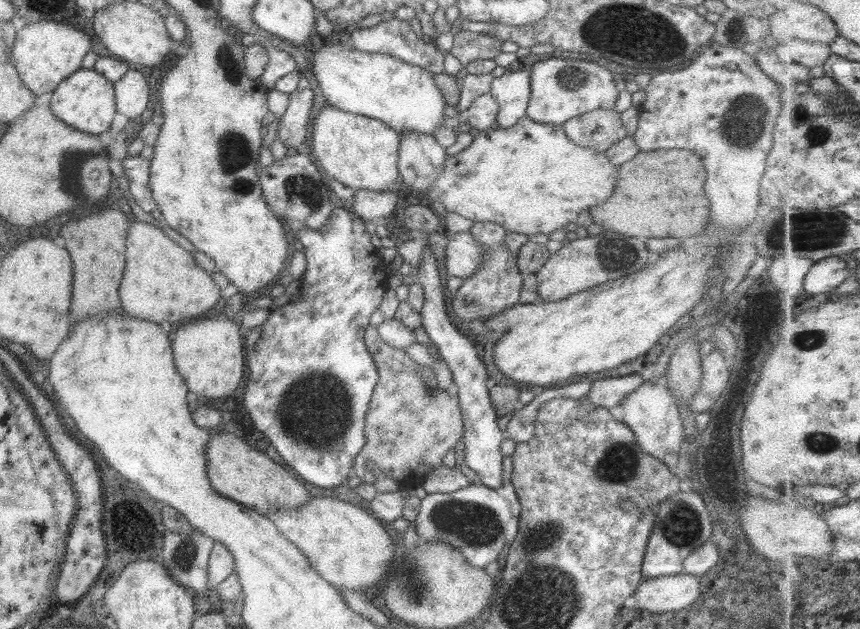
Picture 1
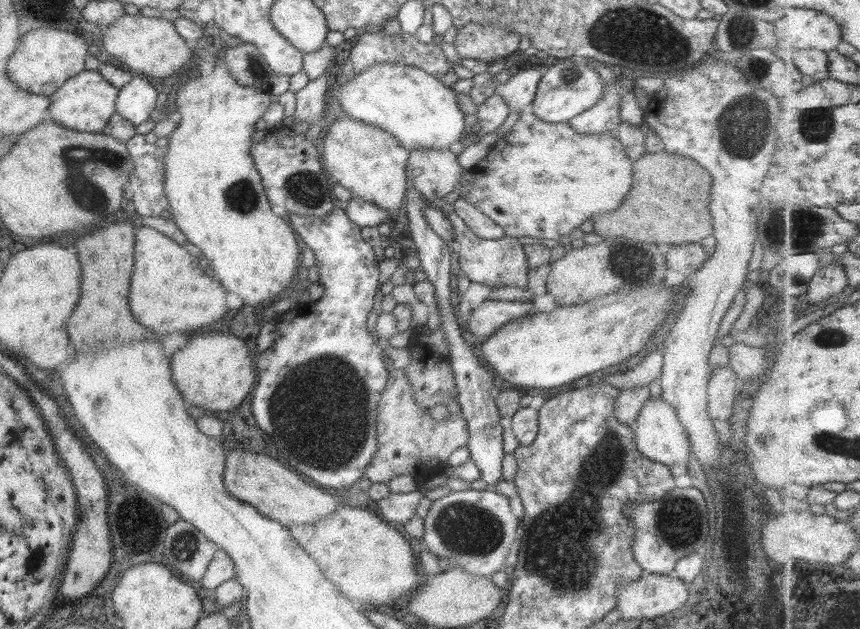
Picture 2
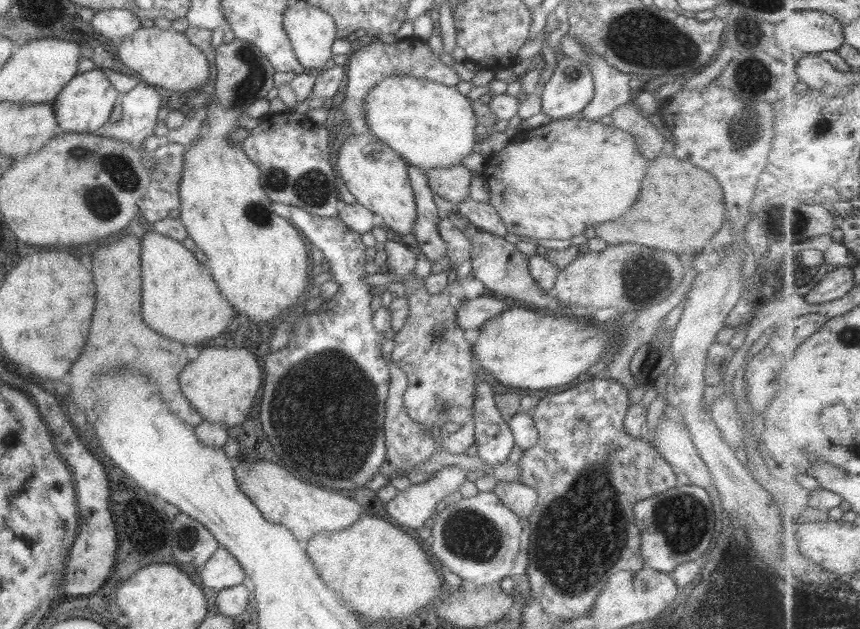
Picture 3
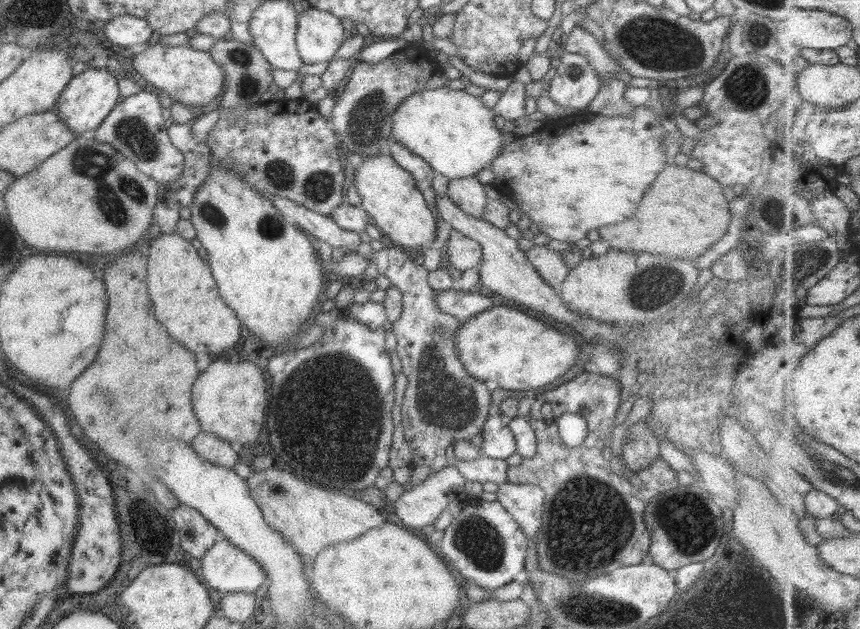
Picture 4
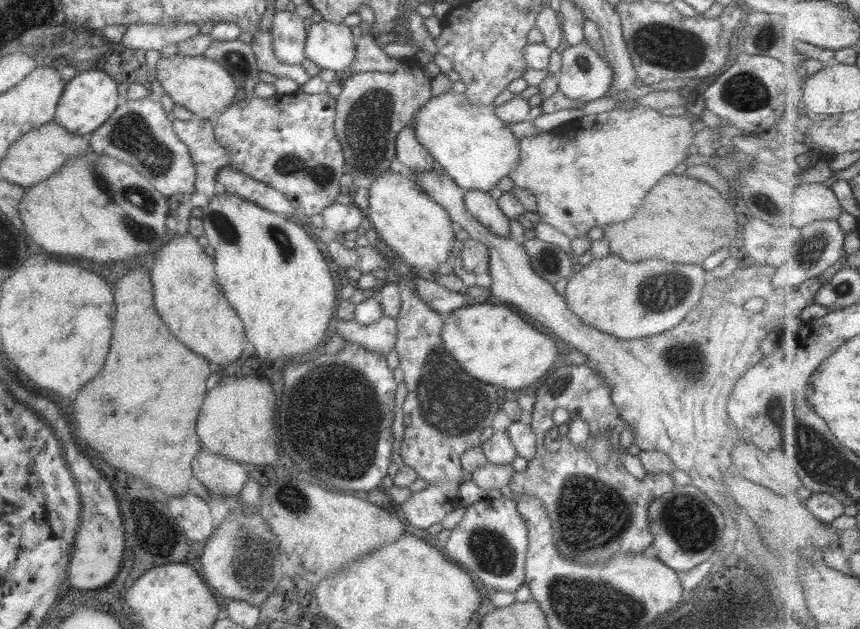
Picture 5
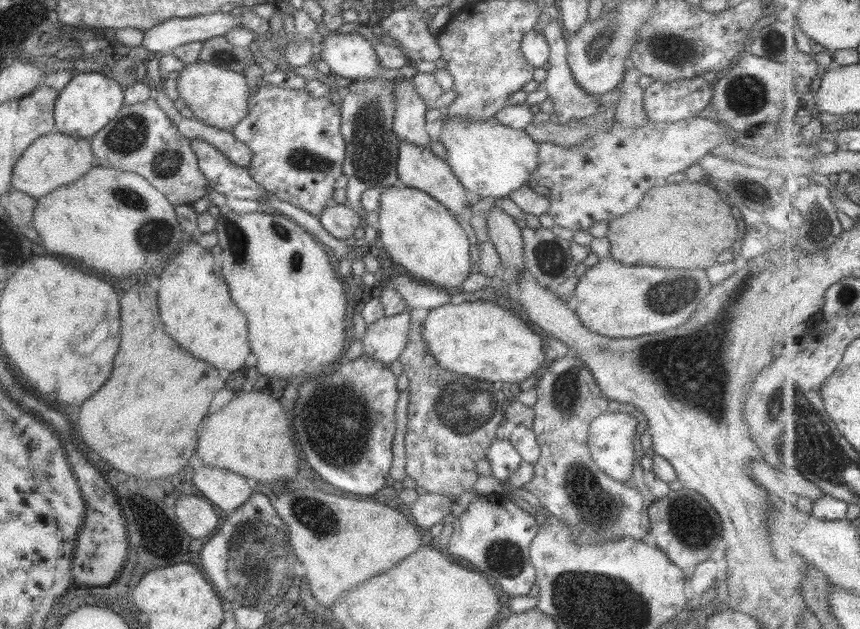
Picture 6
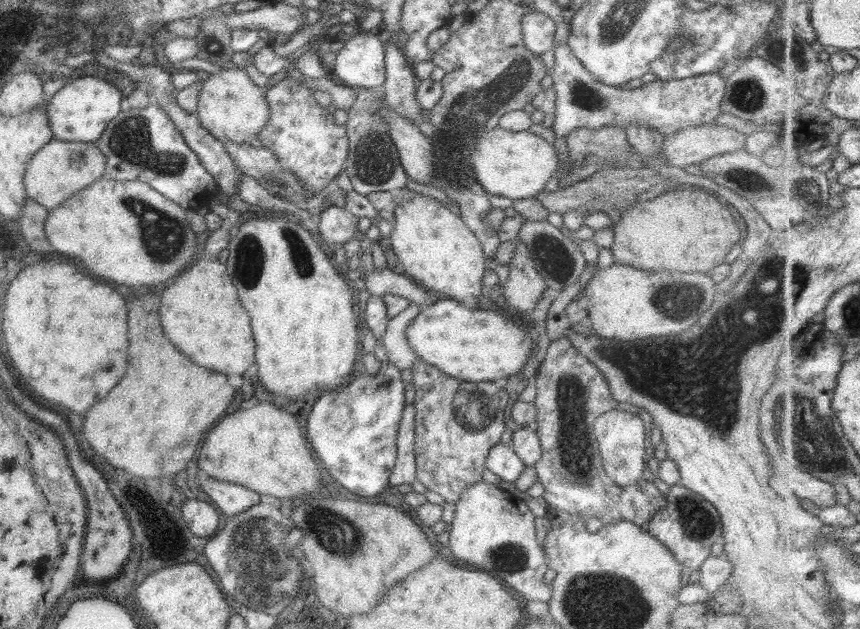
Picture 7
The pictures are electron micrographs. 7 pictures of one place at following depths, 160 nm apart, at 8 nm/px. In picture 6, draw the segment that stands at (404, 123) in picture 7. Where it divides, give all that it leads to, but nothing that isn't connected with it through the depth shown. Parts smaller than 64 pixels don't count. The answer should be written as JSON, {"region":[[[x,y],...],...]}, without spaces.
{"region":[[[398,141],[395,170],[401,184],[431,196],[431,198],[440,202],[452,215],[462,214],[465,216],[472,214],[467,206],[469,202],[465,198],[465,192],[460,186],[460,182],[455,178],[445,160],[435,156],[431,149],[424,149],[407,141]]]}

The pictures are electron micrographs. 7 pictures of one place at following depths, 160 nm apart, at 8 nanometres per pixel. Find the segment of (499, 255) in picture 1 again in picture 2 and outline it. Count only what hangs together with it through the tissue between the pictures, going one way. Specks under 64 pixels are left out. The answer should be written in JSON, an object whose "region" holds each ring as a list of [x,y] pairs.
{"region":[[[459,197],[452,202],[453,212],[463,221],[463,224],[477,237],[484,239],[499,239],[504,237],[503,229],[497,226],[485,214],[470,205],[469,201]]]}

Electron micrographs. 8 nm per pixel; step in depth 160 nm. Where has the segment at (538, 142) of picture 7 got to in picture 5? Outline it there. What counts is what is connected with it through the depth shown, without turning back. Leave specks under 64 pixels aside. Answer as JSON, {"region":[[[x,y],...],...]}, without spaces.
{"region":[[[447,91],[431,97],[414,112],[409,125],[412,126],[416,141],[431,155],[435,165],[464,192],[487,193],[517,166],[518,139],[495,116],[493,105],[473,106],[468,103],[464,93]]]}

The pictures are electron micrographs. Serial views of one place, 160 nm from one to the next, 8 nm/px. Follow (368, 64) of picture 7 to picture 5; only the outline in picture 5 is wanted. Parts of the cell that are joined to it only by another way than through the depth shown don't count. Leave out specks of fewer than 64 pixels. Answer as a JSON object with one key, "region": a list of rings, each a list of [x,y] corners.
{"region":[[[320,19],[307,30],[303,54],[321,70],[340,74],[353,62],[354,44],[349,27]]]}

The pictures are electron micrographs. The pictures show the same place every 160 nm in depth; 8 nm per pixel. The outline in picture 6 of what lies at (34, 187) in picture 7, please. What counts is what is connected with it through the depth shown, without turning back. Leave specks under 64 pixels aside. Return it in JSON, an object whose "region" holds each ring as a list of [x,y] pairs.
{"region":[[[53,130],[38,136],[21,153],[20,158],[13,165],[10,186],[37,199],[60,186],[79,180],[92,166],[96,165],[96,158],[93,156],[90,144],[86,139],[67,136]]]}

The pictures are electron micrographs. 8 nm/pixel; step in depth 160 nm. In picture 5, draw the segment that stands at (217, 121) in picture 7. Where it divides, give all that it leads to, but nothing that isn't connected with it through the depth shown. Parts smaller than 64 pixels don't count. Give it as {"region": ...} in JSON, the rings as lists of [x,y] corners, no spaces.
{"region":[[[175,53],[169,58],[160,58],[155,65],[155,76],[164,94],[168,94],[173,103],[186,108],[203,120],[223,112],[232,104],[233,96],[239,90],[237,82],[224,68],[201,55],[185,57]]]}

